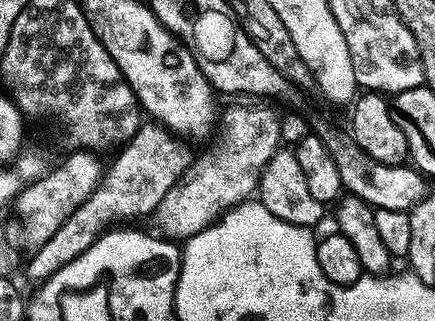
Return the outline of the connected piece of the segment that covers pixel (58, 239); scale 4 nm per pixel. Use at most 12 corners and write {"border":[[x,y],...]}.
{"border":[[156,121],[32,252],[44,281],[115,219],[152,216],[195,158]]}

